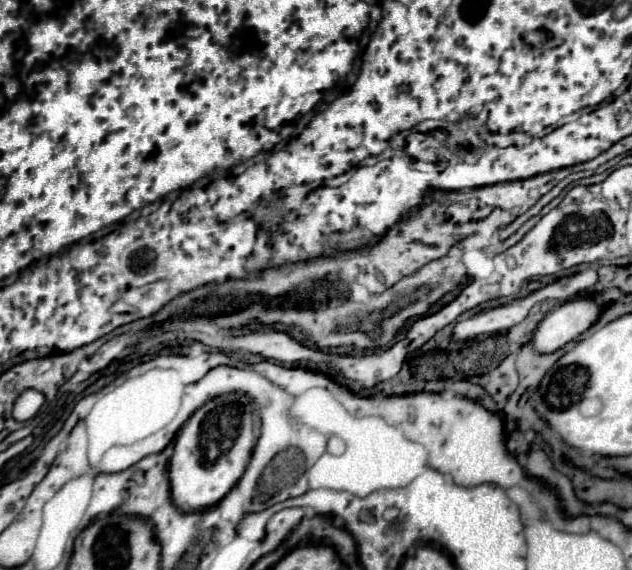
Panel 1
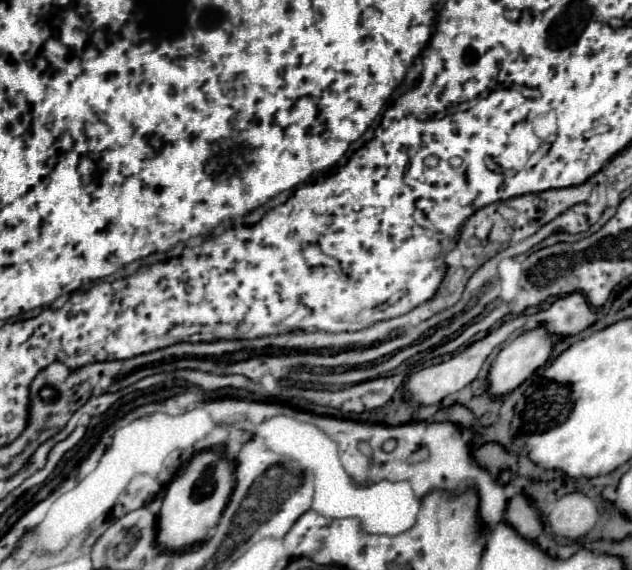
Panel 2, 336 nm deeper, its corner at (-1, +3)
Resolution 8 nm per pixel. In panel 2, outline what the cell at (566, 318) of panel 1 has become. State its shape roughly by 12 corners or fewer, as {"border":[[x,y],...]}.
{"border":[[545,327],[505,345],[487,375],[491,397],[517,389],[555,345]]}

